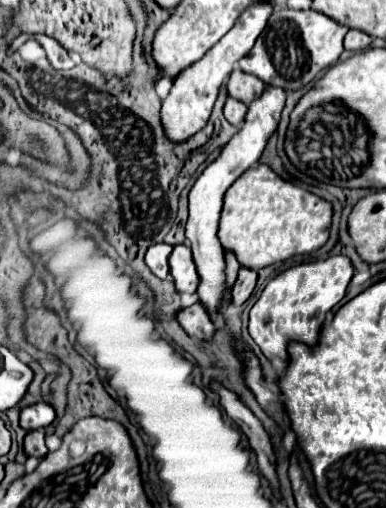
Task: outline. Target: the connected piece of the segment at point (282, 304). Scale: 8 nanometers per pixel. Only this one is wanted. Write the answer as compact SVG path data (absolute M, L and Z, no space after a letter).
M332 256L326 260L288 268L286 272L270 280L262 296L250 310L248 326L250 336L260 346L264 356L268 360L272 360L274 356L288 360L288 344L292 340L314 346L320 340L326 314L344 298L352 272L354 268L346 256Z

